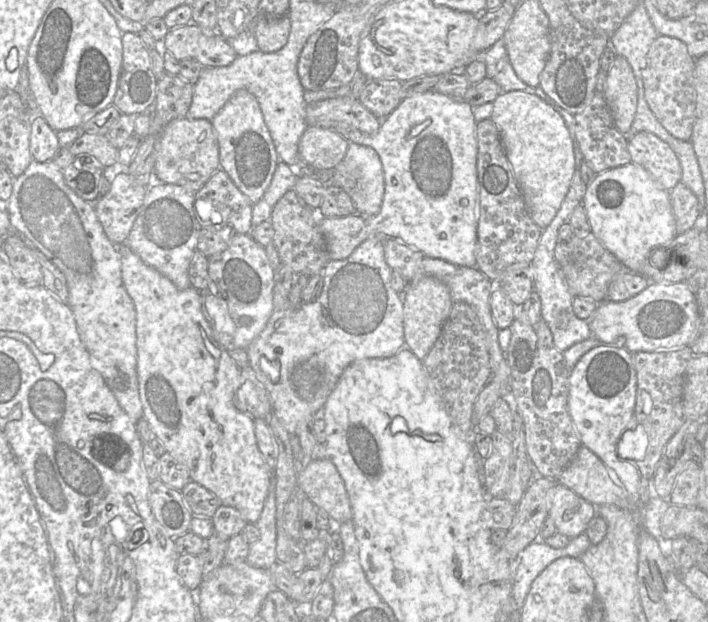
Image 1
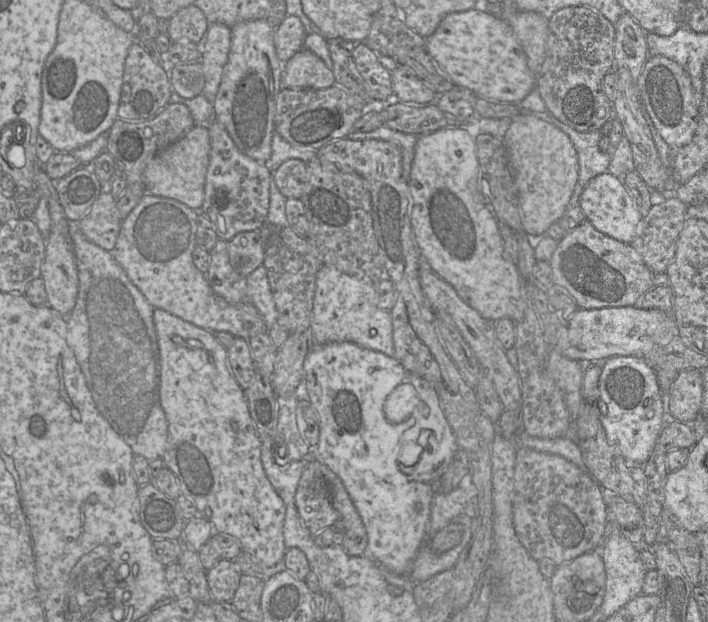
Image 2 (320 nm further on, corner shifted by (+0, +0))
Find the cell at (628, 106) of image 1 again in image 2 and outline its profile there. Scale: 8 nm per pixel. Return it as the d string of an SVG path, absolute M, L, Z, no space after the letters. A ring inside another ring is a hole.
M624 12L615 24L614 58L618 68L626 68L637 81L649 57L643 29Z

